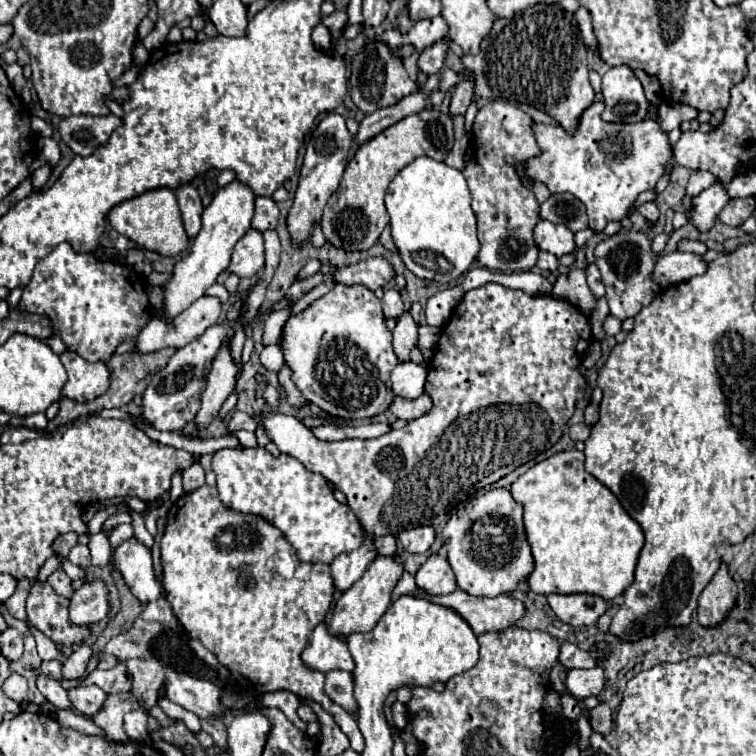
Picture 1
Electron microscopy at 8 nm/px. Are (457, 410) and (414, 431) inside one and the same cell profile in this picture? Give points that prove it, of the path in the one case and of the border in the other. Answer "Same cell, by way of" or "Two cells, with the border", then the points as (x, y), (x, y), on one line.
Same cell, by way of (436, 430)

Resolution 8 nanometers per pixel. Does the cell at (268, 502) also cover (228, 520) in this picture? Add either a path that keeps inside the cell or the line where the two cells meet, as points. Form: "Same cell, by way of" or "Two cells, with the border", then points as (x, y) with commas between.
Two cells, with the border (216, 485), (219, 498), (223, 501), (223, 504), (226, 504), (235, 512), (262, 516), (266, 521), (271, 522), (273, 526), (281, 530), (295, 550)

